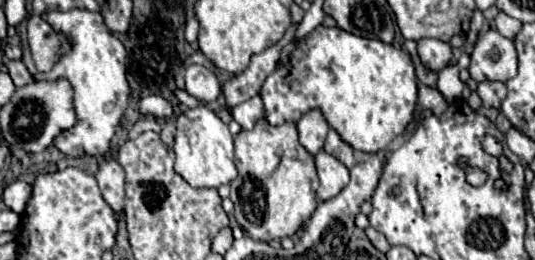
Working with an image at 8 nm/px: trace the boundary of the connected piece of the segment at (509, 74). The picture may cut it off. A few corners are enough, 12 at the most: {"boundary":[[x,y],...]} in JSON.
{"boundary":[[479,35],[469,73],[477,83],[517,75],[515,43]]}

